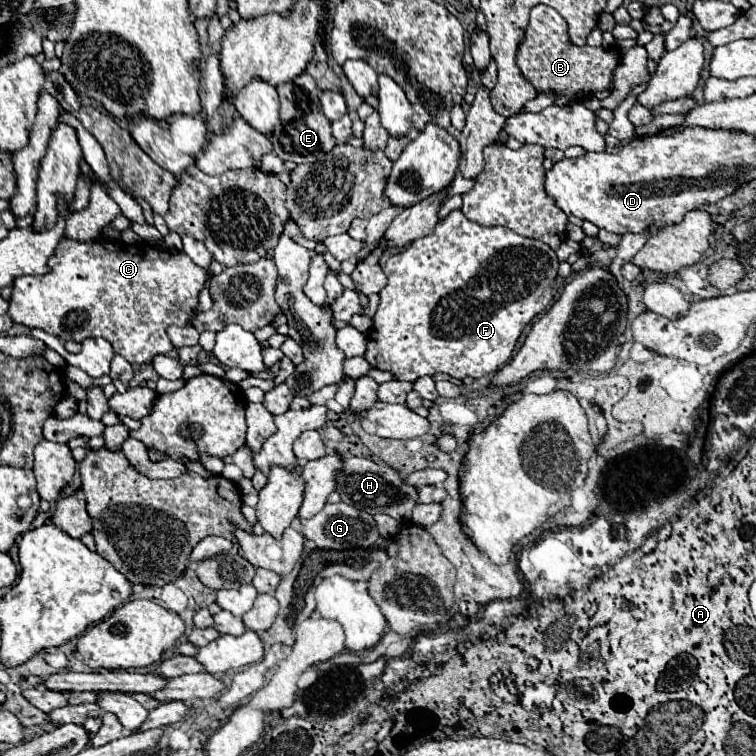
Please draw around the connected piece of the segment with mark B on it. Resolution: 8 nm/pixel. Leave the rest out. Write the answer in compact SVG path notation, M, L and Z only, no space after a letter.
M538 4L530 12L526 36L518 46L516 66L538 94L554 92L556 106L570 106L572 100L580 100L602 90L612 90L612 76L620 66L620 58L622 54L618 48L572 44L572 40L568 40L566 20L554 8Z

